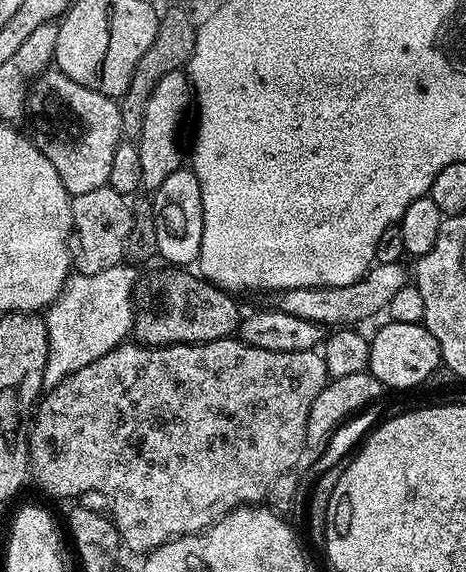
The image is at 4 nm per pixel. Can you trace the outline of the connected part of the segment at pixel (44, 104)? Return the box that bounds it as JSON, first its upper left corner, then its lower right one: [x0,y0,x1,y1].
[27,68,123,196]

